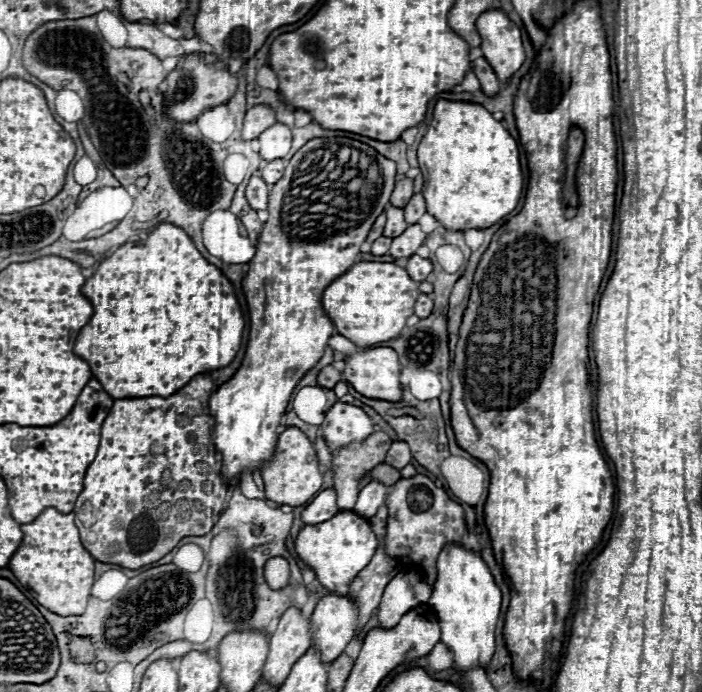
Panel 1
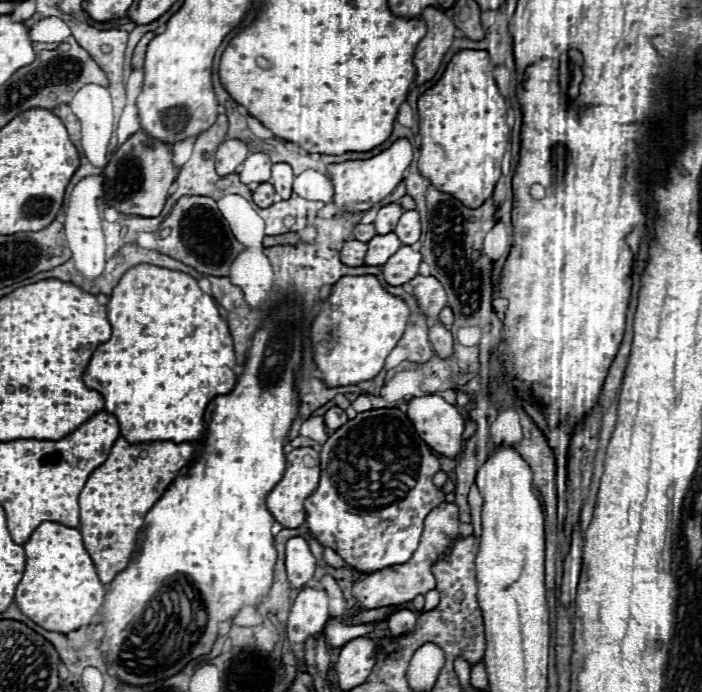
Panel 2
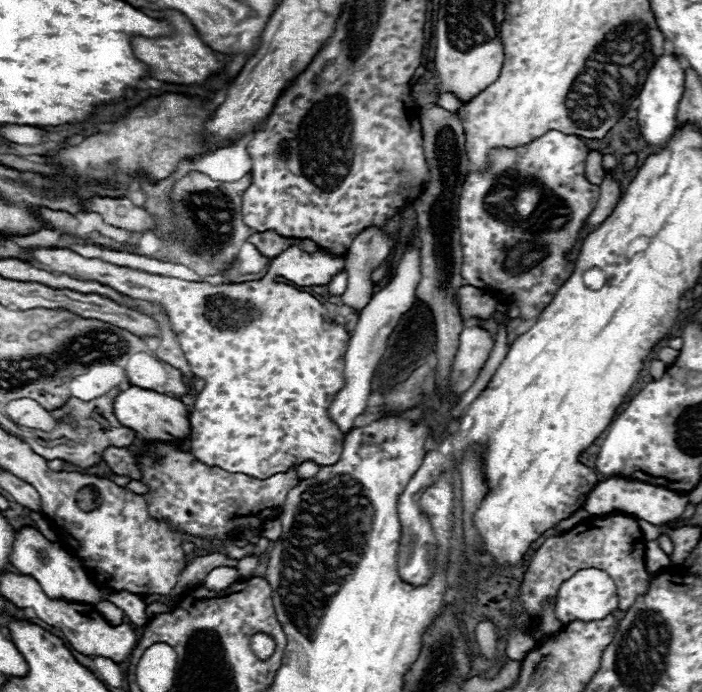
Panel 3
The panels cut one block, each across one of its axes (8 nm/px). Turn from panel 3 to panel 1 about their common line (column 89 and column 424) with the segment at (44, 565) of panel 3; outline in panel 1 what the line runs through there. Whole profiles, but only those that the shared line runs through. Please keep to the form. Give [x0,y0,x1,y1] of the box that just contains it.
[378,572,432,628]

